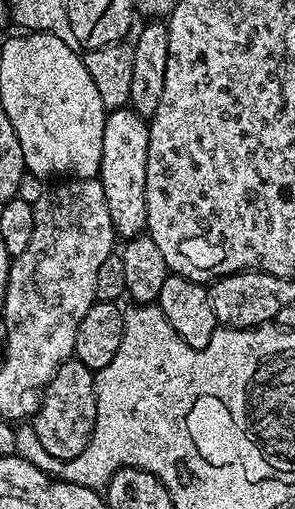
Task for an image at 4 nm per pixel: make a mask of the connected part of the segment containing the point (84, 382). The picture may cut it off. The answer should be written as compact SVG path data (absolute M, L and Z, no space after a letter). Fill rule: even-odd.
M76 357L68 359L51 377L41 395L39 409L31 420L31 429L37 438L37 446L53 461L79 457L93 436L97 412L97 385L95 373L87 369Z

